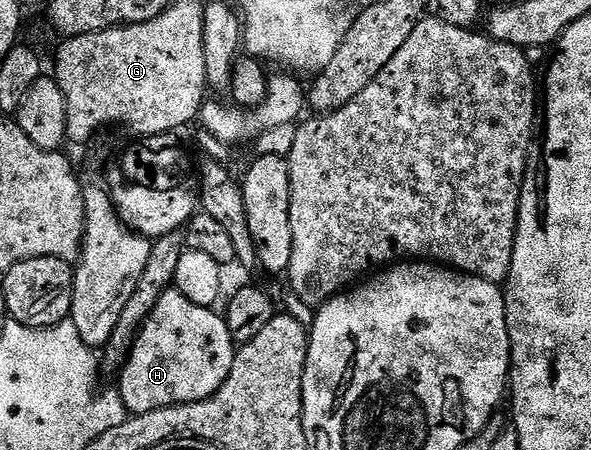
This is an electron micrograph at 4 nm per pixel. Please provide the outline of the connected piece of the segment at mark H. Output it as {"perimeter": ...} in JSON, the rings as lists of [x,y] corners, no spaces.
{"perimeter":[[[173,288],[164,290],[117,375],[116,389],[130,414],[199,402],[211,398],[228,380],[235,353],[234,338],[217,309],[192,304]]]}

